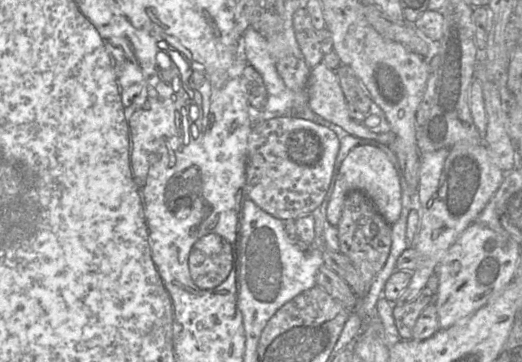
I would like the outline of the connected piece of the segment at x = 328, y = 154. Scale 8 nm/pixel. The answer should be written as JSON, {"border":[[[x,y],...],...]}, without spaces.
{"border":[[[293,116],[253,124],[246,154],[246,196],[282,221],[310,215],[321,205],[334,170],[340,138],[329,128]]]}

